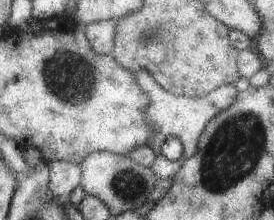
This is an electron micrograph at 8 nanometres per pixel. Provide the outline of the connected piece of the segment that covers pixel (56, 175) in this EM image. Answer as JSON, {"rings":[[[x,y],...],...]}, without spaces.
{"rings":[[[56,161],[51,165],[50,189],[60,200],[70,199],[72,193],[83,186],[83,168],[80,164]]]}

